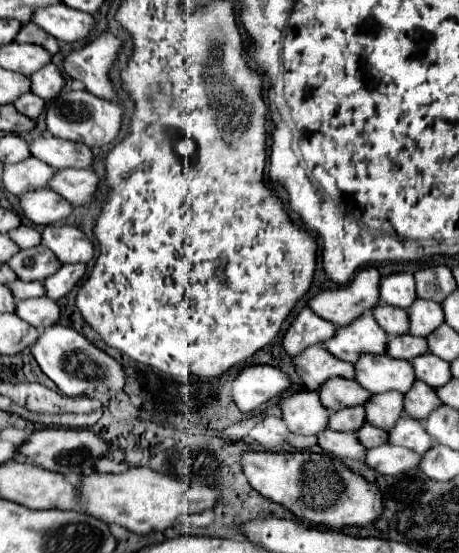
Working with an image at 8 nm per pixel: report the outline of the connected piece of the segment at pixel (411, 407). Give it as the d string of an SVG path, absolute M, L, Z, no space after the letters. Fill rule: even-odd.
M421 380L413 382L413 390L409 390L409 394L405 394L405 414L409 414L415 420L427 418L427 414L431 410L435 410L439 404L441 402L439 402L435 390Z

